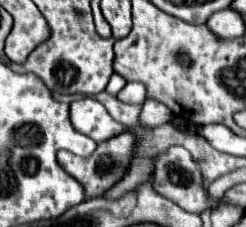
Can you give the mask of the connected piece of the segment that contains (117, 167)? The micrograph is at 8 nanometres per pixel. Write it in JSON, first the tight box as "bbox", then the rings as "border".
{"bbox":[57,132,133,198],"border":[[[123,132],[99,144],[91,158],[79,158],[67,150],[61,150],[57,158],[63,170],[85,186],[87,198],[101,196],[125,174],[127,160],[133,148],[133,138],[133,134]]]}

